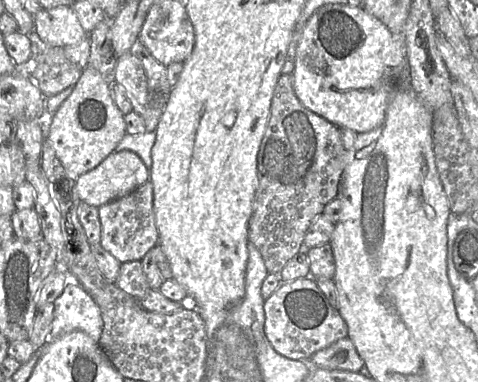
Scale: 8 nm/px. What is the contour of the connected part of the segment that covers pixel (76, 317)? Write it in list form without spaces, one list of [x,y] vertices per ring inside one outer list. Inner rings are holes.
[[[70,277],[63,292],[54,301],[54,318],[49,340],[77,330],[98,341],[103,330],[103,319],[91,295]]]

